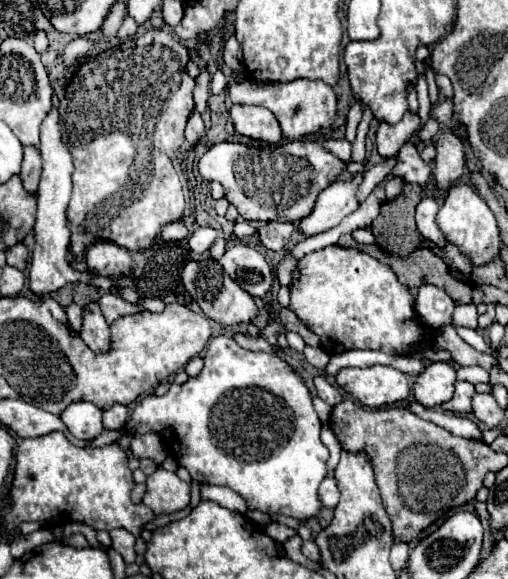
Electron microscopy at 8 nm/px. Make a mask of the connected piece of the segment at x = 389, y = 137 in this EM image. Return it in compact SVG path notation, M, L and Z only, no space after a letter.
M408 110L400 122L388 124L380 122L376 130L376 148L382 158L392 158L400 150L400 144L404 144L420 126L420 116L418 112Z

